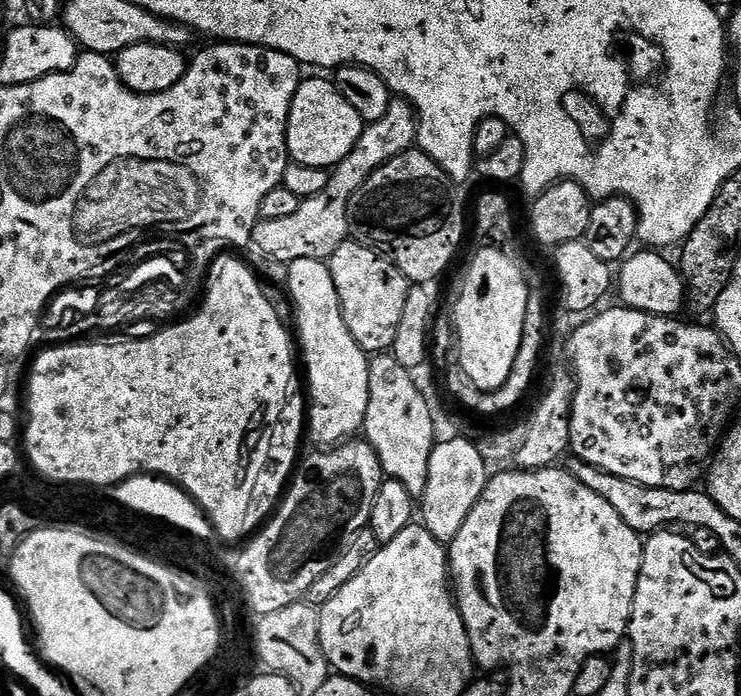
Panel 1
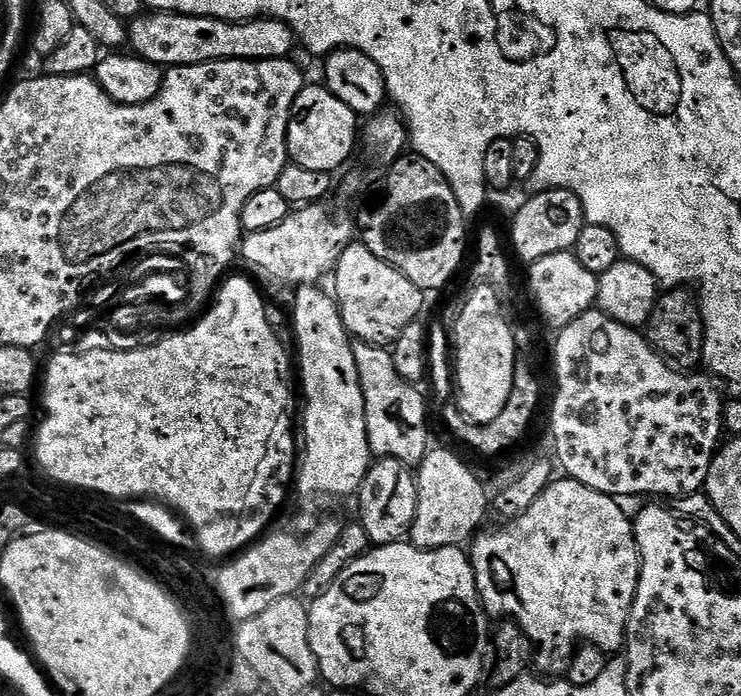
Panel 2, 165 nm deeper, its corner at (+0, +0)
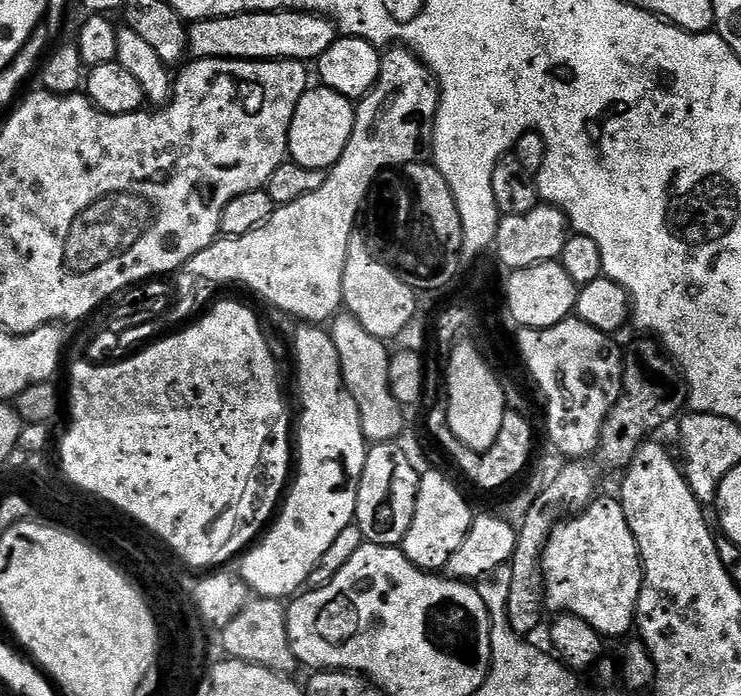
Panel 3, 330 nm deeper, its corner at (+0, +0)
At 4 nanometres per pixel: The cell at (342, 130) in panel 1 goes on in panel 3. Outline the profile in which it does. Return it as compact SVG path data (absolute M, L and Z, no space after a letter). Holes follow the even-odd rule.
M323 86L309 87L294 110L288 135L288 155L291 163L307 168L330 170L342 158L342 150L350 142L354 118L358 115L353 101Z

